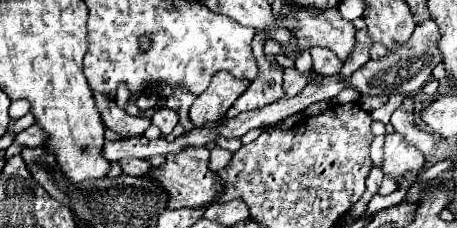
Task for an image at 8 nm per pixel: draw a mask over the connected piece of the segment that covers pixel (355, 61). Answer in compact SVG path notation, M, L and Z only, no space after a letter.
M358 30L356 32L356 46L352 48L352 52L348 56L348 62L344 62L344 68L340 74L352 74L360 66L364 66L370 60L370 46L372 46L372 38L368 38L368 32Z

